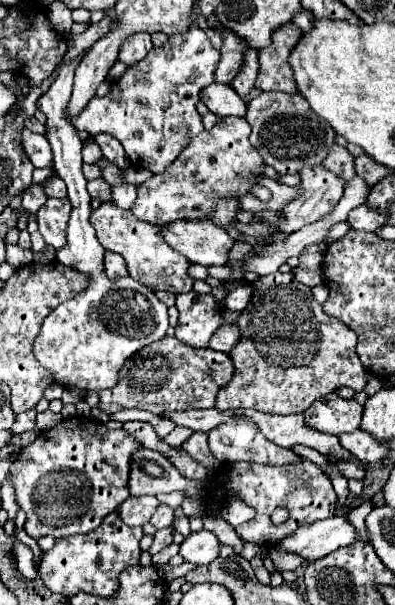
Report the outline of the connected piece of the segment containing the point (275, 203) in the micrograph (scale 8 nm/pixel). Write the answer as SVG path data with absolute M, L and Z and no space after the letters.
M256 176L256 184L258 186L264 186L272 192L272 198L270 198L270 210L278 210L282 206L282 202L288 202L290 198L294 198L294 190L296 186L284 186L280 182L276 182L274 178L268 178L268 176Z

